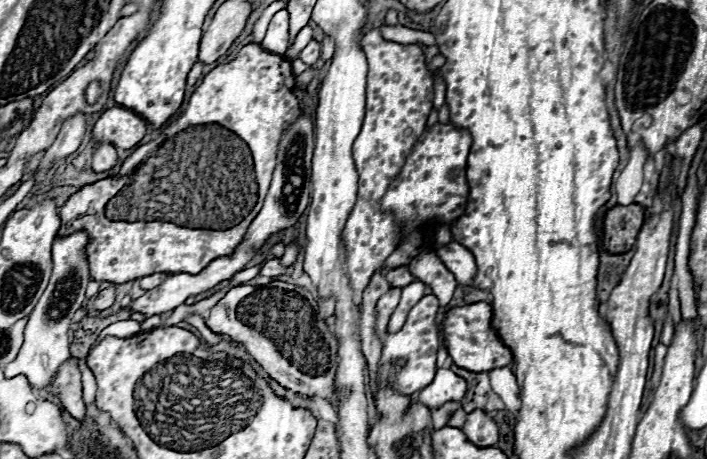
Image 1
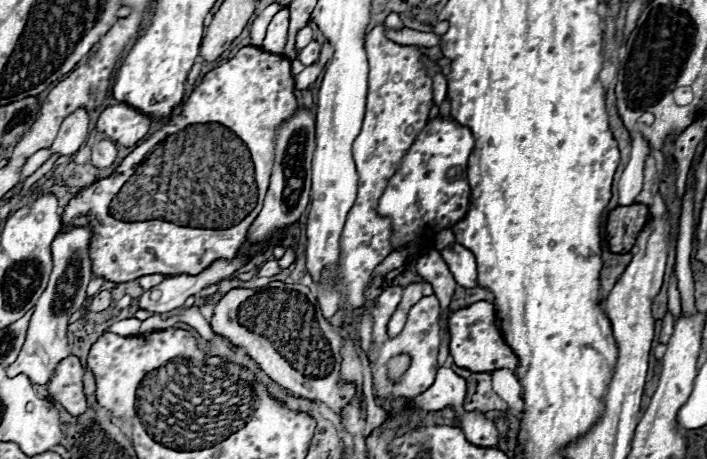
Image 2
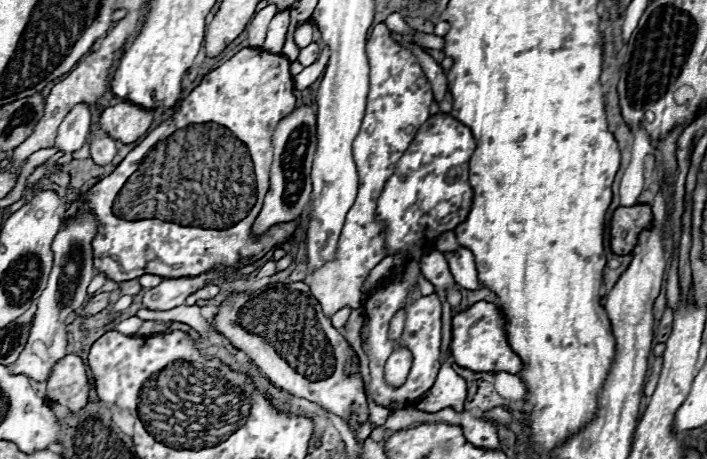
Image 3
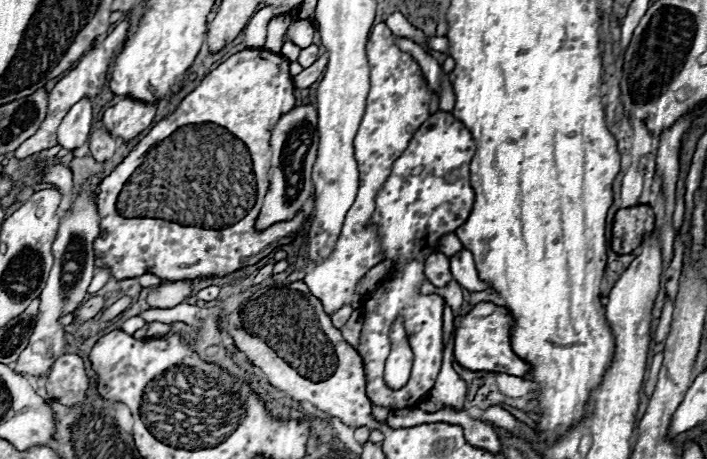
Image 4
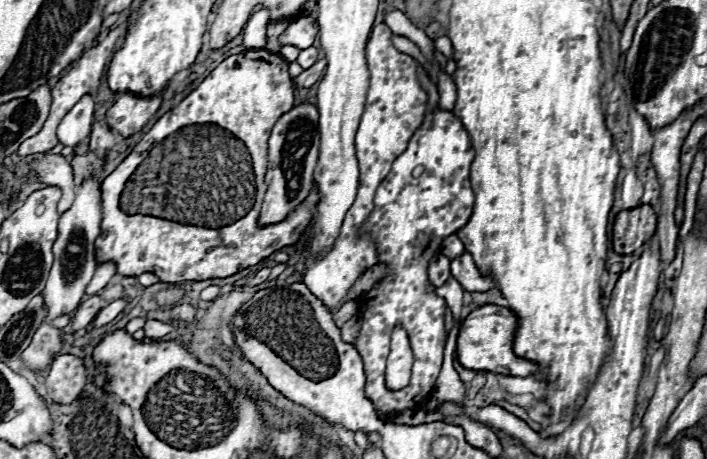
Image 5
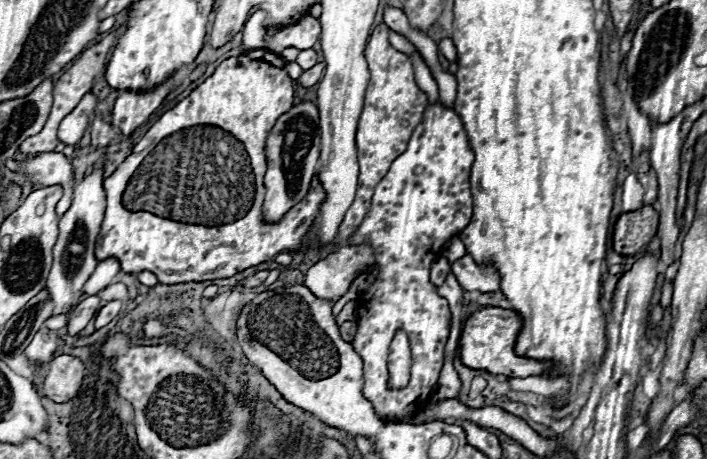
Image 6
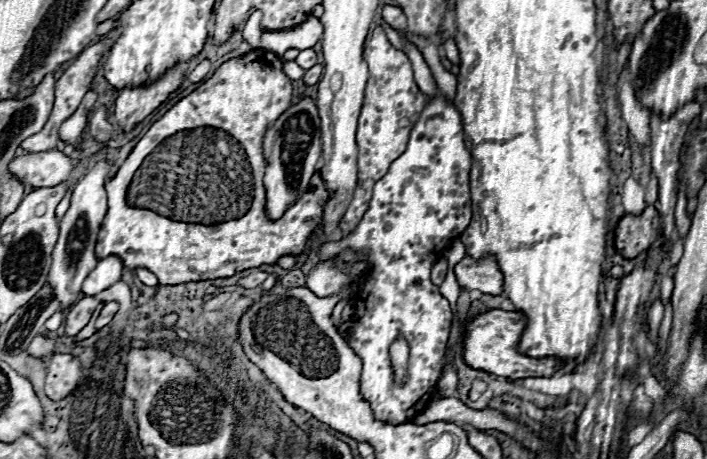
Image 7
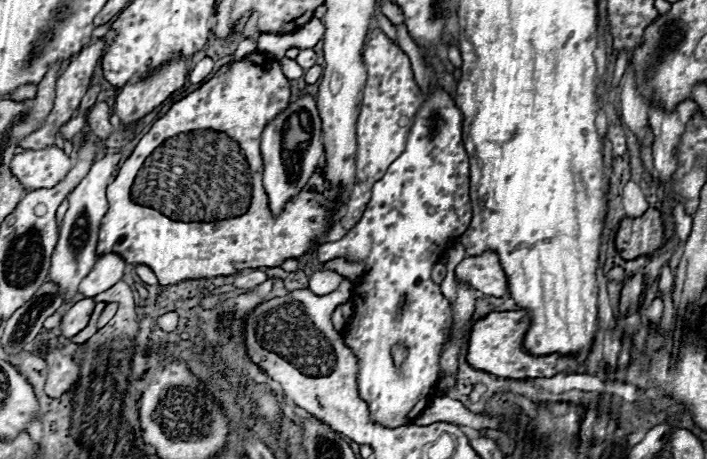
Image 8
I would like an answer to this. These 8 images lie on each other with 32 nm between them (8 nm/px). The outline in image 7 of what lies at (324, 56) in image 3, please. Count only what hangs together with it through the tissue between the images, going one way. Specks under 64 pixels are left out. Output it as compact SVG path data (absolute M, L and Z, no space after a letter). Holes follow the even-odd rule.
M316 64L316 66L312 66L312 68L306 70L306 74L302 76L302 82L304 82L306 86L316 84L316 82L320 80L320 76L322 76L322 70L324 70L324 64Z

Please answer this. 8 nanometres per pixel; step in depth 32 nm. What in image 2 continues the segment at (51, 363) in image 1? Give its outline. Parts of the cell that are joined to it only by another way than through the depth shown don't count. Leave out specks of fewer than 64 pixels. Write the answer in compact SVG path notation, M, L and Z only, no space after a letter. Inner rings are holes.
M80 226L72 228L66 234L58 234L56 240L52 242L52 258L54 258L54 268L52 276L48 282L48 288L40 296L38 304L34 306L34 314L30 318L28 330L26 330L26 342L18 354L18 358L6 366L8 376L16 374L26 374L32 384L44 386L50 382L56 366L70 356L68 352L68 320L70 316L80 310L86 302L86 286L92 280L92 270L90 270L90 254L88 254L88 244L90 244L90 228Z

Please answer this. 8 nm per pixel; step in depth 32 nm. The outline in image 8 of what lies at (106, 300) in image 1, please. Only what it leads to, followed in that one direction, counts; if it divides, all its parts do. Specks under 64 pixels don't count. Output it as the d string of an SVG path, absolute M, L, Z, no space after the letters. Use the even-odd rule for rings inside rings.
M84 298L84 300L76 302L76 304L64 314L64 318L62 318L62 322L60 322L62 336L64 336L64 338L76 336L76 334L88 324L94 306L96 306L94 298Z

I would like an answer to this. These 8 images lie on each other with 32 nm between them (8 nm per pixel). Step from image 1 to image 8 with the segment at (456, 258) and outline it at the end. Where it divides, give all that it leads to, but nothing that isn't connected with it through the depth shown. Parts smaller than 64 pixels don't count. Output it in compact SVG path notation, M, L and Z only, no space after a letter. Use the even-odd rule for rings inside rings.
M484 252L482 256L476 258L474 256L464 258L456 266L456 278L474 290L480 290L482 294L496 298L508 296L506 274L494 252Z

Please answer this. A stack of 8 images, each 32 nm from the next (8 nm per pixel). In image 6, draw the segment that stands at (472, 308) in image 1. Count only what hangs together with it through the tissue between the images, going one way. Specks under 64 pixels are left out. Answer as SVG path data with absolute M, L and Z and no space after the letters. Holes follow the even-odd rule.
M486 306L468 316L460 334L460 356L462 364L472 370L486 370L492 374L502 374L508 378L540 376L550 370L550 362L538 362L524 356L516 356L514 342L522 328L522 318L514 310L504 310L498 306Z

